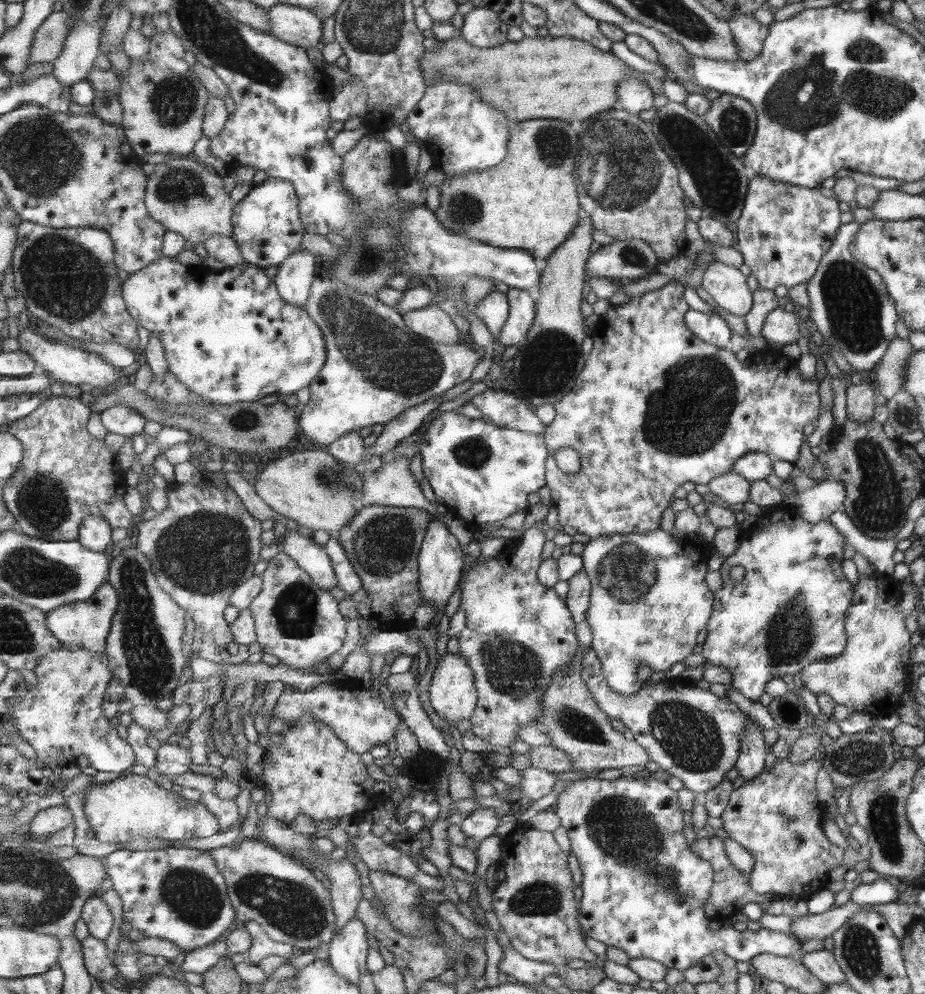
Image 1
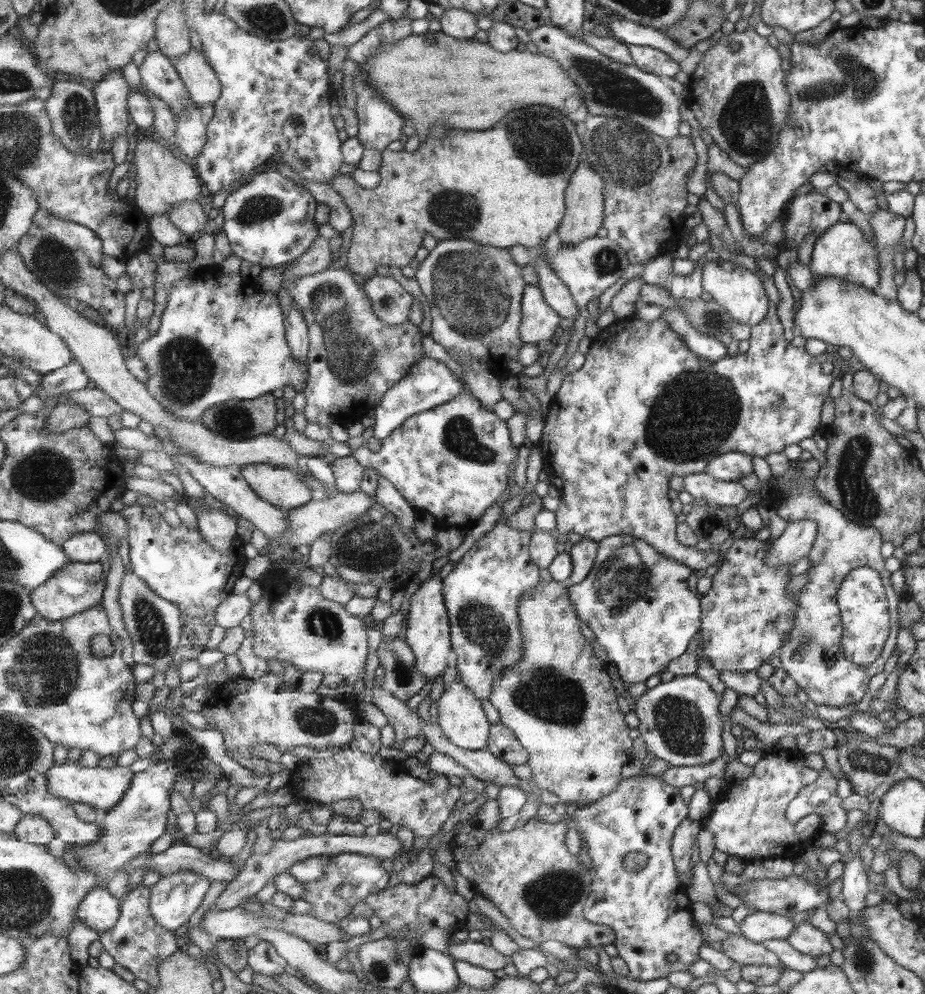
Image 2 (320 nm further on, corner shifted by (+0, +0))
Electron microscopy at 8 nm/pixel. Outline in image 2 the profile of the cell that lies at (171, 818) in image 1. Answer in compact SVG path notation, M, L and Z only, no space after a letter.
M64 760L62 764L52 766L49 774L49 792L59 798L71 800L73 803L85 803L95 807L101 812L106 812L113 808L131 788L135 773L126 766L117 766L110 768L83 767L78 761Z

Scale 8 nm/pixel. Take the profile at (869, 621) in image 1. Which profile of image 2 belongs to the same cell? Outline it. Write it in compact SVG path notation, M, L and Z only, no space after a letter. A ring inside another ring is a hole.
M798 460L790 462L788 464L788 469L784 473L777 476L771 474L775 486L773 486L773 492L771 493L770 498L777 498L781 501L780 509L778 509L779 518L787 521L787 523L801 520L813 521L816 527L816 536L811 550L807 554L809 568L807 568L807 572L804 573L807 574L807 582L800 588L800 591L796 596L796 607L792 610L793 628L791 628L791 632L787 635L785 644L780 646L776 652L778 653L780 660L780 668L784 669L799 688L803 688L811 702L815 705L825 704L827 706L835 706L835 708L839 708L840 706L859 702L861 697L868 690L867 682L869 682L869 678L883 670L883 664L885 664L885 661L890 657L891 652L893 652L897 632L900 629L897 612L899 602L897 602L895 592L893 592L893 588L891 588L891 584L889 584L889 572L883 568L883 558L881 558L881 554L879 554L881 534L877 532L877 530L873 530L873 528L863 528L861 525L853 524L853 521L849 521L848 518L840 512L840 509L833 508L825 502L823 498L819 496L819 492L815 488L816 476L815 479L807 479L806 481L803 481L803 484L801 484L799 488L791 490L791 492L787 494L787 498L785 498L785 492L781 492L781 485L783 485L783 482L786 482L786 480L792 480L796 474L800 474ZM859 567L871 568L876 574L879 574L880 581L884 586L888 617L890 618L889 634L883 648L881 648L879 658L875 660L874 664L867 666L854 665L852 661L849 661L844 656L844 648L841 646L843 624L840 620L839 604L837 604L836 600L839 585L845 580L845 576L847 576L850 571Z

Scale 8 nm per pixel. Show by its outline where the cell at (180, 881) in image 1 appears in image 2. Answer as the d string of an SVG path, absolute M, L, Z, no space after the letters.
M182 870L171 876L162 876L152 887L152 913L159 924L170 931L179 930L195 910L211 886L204 874Z

